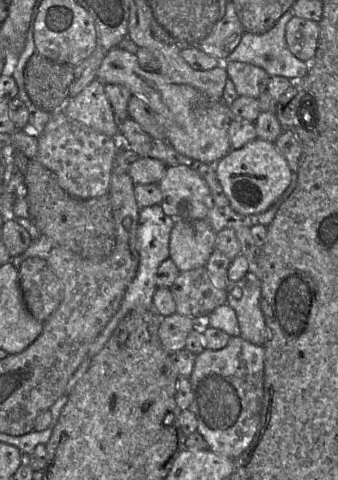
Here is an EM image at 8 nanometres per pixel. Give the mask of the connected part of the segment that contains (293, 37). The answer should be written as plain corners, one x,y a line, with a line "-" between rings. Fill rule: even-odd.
293,16
285,27
285,39
290,52
299,60
310,63
316,53
319,38
317,22

